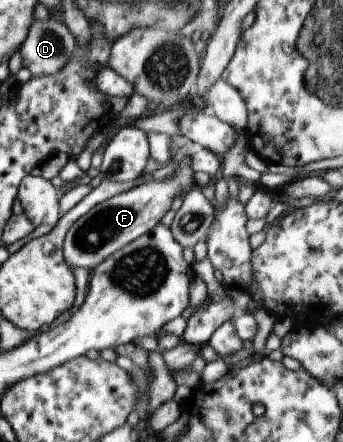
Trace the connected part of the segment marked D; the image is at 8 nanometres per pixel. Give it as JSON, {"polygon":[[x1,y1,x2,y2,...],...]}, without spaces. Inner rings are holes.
{"polygon":[[50,18,42,21,34,19,24,43,20,45,19,53,23,67,26,67,33,77,41,77,42,75,54,75,56,71,60,71,68,63,68,59,72,59,76,47,74,35,61,19]]}

